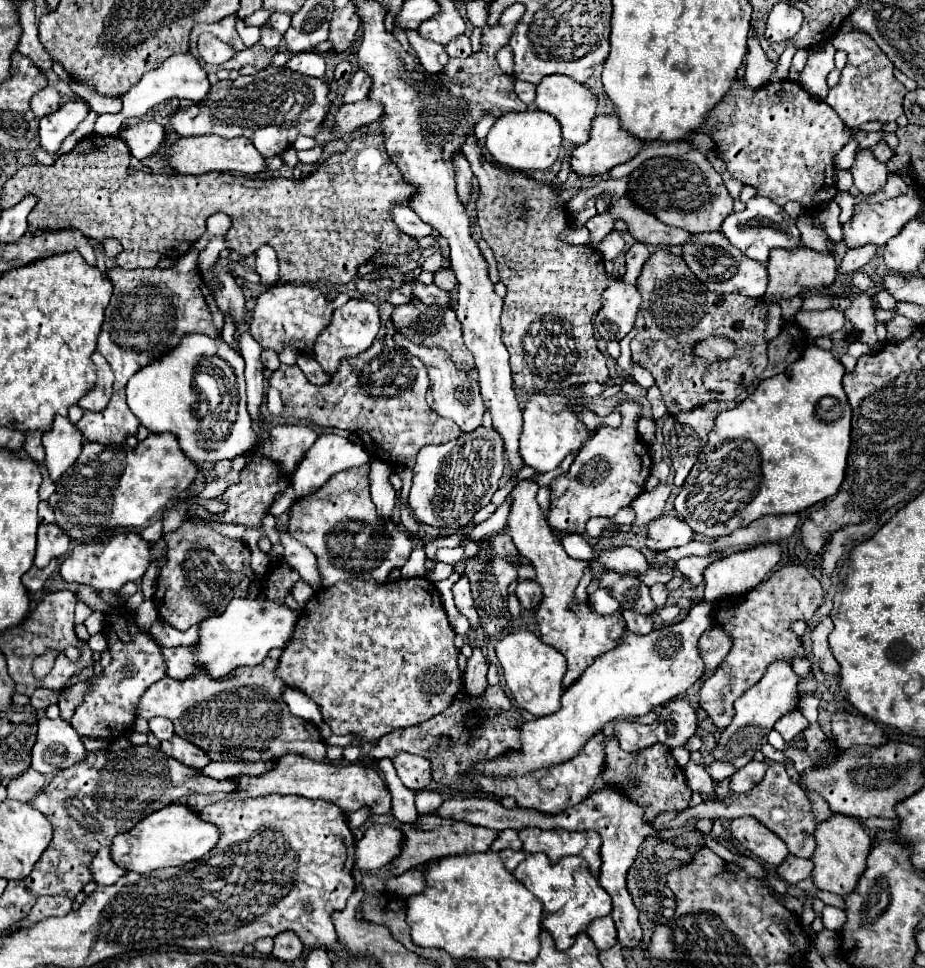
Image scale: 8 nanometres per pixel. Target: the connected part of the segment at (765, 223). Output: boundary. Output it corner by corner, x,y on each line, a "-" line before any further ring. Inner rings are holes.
753,197
745,211
741,213
731,213
723,225
721,231
725,233
725,237
749,259
755,259
759,263
767,263
769,259
769,251
773,247
781,247
781,249
793,249
801,243
801,233
795,225
795,221
783,211
783,207
775,205
771,199
767,197

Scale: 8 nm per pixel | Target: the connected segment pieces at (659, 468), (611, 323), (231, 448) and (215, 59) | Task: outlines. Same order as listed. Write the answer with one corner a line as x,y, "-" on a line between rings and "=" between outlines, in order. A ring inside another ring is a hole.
664,461
653,462
651,475
659,479
659,481
666,481
670,475
670,467
=
609,267
609,287
603,291
603,305
595,317
595,329
603,341
621,341
635,325
641,305
637,287
623,283
=
191,333
181,339
179,347
171,349
161,359
149,363
127,381
127,405
141,421
141,425
145,425
151,433
169,431
177,435
183,453
195,463
205,461
215,463
221,459
235,459
237,455
249,451
257,443
247,413
243,369
245,369
243,357
221,337
=
201,35
199,53
207,63
223,63
223,61
229,61
235,55
233,47
219,41
215,35

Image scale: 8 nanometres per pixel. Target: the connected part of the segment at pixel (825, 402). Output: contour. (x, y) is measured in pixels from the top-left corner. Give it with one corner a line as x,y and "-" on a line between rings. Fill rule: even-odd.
811,345
785,373
763,379
745,401
721,411
689,479
675,497
679,517
695,533
717,539
763,515
799,513
833,497
843,483
851,443
851,407
841,385
843,375
843,365
829,351
-
711,457
729,457
735,467
723,469

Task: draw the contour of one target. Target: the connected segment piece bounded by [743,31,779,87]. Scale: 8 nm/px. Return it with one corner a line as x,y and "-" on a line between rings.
751,31
747,65
745,65
745,71
743,71
745,85
761,87
763,83
769,83
771,75
777,71
777,65
779,65
779,61
767,61
767,57
765,57
761,45
759,45
759,37
755,35
755,31

